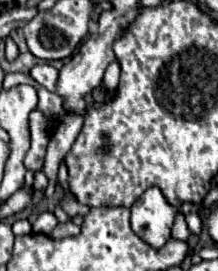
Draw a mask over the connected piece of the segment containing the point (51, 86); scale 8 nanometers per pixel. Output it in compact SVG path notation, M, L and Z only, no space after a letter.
M50 64L34 66L34 68L32 68L32 72L30 72L30 76L32 76L36 82L40 82L42 86L46 86L46 88L48 88L48 90L52 90L52 92L56 91L55 85L58 75L59 71Z

